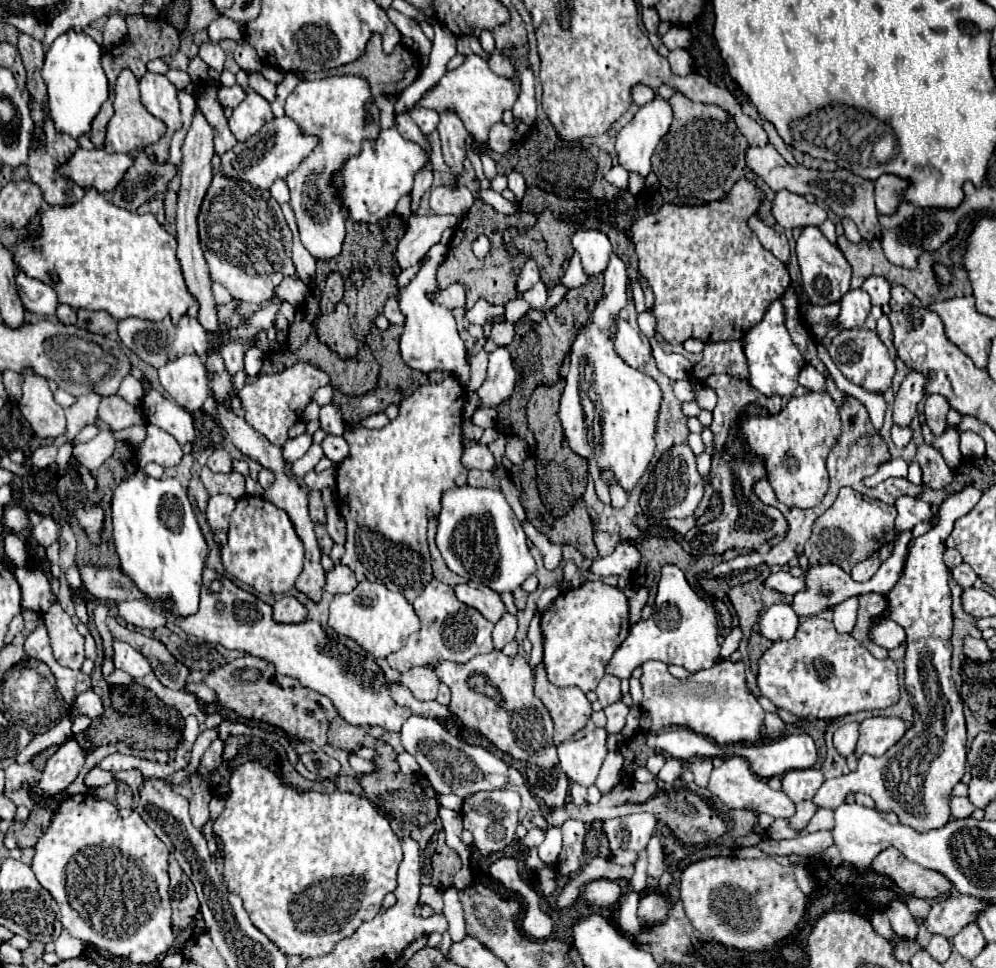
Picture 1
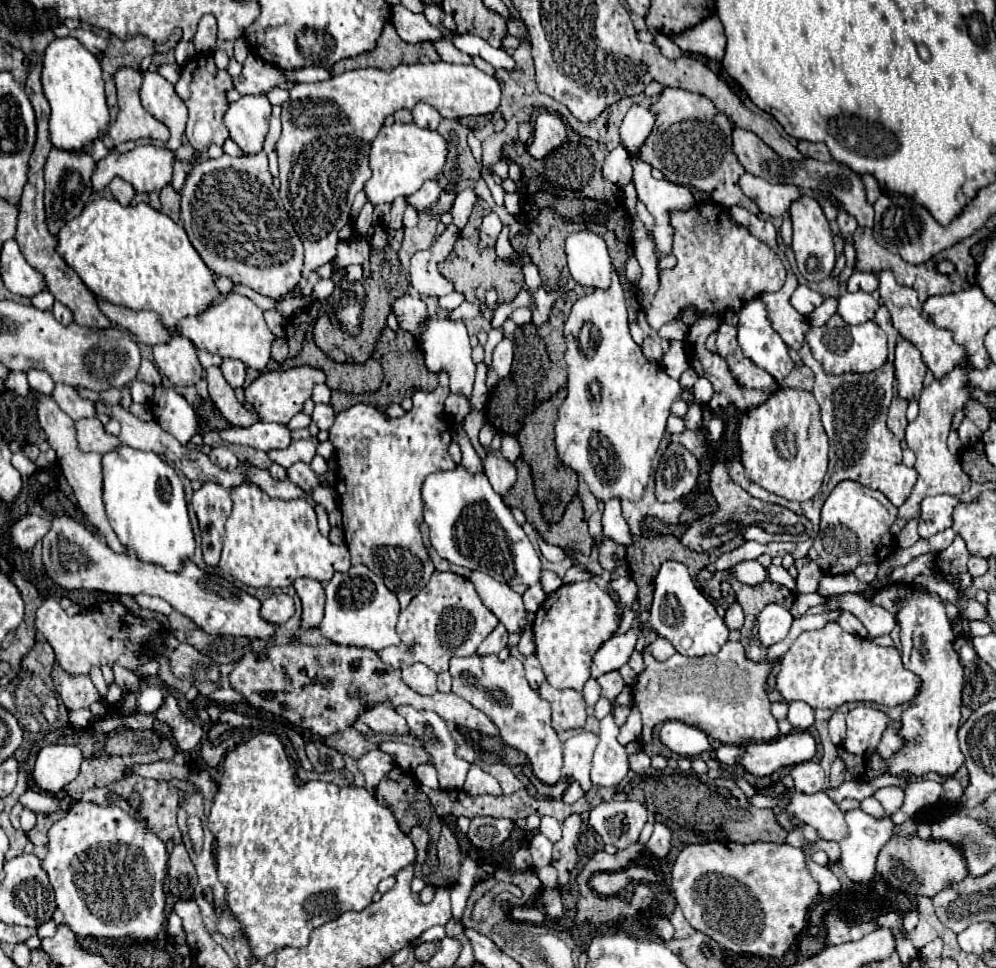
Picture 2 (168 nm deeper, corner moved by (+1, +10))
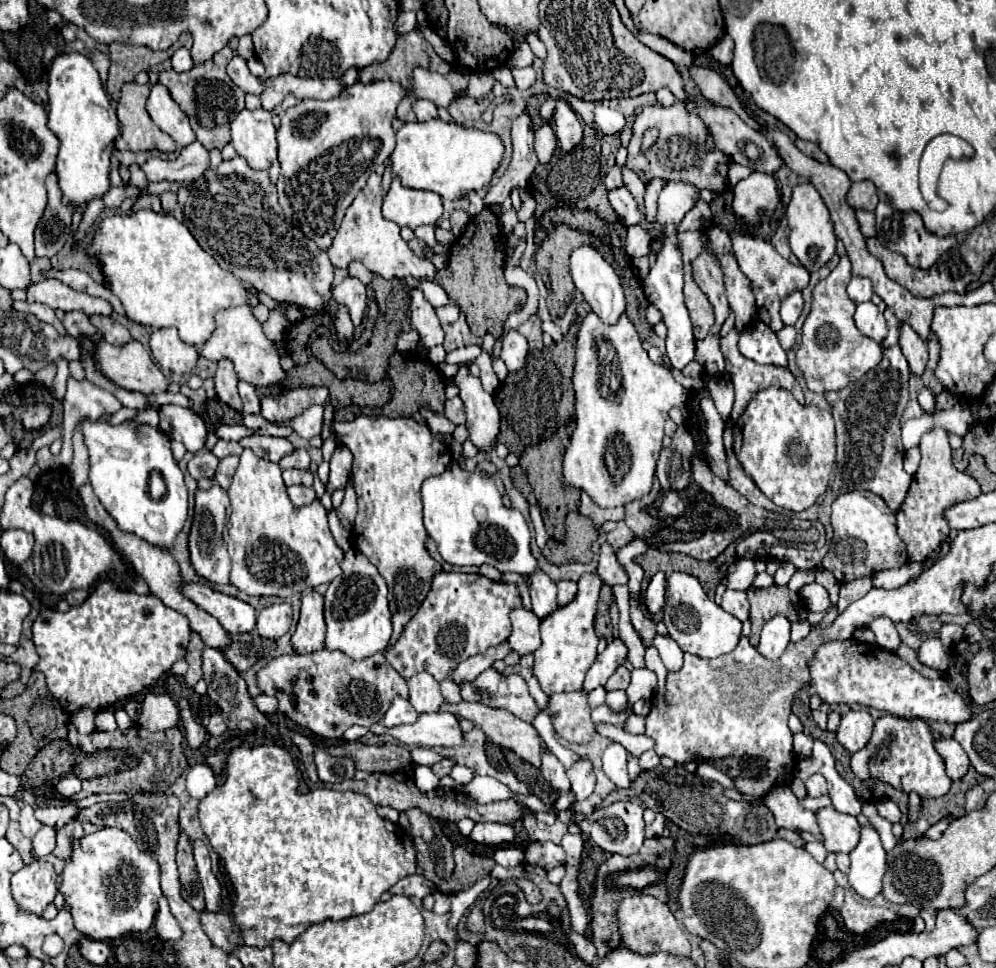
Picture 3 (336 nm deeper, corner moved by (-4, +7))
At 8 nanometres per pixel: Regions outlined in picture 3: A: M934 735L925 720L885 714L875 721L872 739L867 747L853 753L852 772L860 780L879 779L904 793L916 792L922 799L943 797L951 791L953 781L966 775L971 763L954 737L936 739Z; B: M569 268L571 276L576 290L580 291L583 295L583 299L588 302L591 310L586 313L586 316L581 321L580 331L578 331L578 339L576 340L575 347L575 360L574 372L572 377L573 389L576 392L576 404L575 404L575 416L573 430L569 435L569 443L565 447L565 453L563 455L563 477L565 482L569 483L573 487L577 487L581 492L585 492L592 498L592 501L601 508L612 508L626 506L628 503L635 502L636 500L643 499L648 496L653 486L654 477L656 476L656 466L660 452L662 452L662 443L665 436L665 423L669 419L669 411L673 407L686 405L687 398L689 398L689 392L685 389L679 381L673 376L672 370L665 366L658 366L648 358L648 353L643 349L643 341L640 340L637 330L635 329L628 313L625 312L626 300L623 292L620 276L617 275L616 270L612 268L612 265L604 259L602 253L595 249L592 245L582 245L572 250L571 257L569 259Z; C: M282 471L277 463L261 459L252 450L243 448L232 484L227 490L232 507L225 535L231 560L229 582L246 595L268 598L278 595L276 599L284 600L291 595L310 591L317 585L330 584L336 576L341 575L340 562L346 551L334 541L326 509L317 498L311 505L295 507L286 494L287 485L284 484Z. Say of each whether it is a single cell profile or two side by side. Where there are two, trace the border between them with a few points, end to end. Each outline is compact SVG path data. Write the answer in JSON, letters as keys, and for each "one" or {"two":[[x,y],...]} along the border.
{"A":{"two":[[937,739],[934,742],[934,748],[941,756],[945,772],[952,781]]},"B":{"two":[[590,310],[593,310],[609,324],[614,323],[624,311]]},"C":"one"}

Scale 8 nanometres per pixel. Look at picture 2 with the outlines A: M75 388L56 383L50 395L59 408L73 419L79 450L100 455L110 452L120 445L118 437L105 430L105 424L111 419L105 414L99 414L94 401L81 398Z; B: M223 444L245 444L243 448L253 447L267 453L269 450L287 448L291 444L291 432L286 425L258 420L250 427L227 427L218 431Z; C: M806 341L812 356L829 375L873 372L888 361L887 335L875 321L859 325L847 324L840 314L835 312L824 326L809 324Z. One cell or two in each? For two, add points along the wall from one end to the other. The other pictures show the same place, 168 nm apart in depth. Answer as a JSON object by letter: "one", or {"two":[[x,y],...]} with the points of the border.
{"A":{"two":[[74,421],[83,417],[96,416],[104,425]]},"B":"one","C":"one"}

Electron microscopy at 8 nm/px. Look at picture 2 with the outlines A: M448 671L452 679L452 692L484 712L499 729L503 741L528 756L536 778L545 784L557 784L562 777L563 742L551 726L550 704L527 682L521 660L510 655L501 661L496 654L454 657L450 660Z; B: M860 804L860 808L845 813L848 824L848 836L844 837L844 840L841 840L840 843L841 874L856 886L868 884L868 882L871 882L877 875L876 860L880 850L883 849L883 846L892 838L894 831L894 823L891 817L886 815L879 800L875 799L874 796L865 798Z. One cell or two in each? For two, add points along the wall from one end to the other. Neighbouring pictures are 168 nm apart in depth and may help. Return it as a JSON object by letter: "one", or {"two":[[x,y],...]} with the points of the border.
{"A":"one","B":{"two":[[860,809],[870,815],[886,816]]}}

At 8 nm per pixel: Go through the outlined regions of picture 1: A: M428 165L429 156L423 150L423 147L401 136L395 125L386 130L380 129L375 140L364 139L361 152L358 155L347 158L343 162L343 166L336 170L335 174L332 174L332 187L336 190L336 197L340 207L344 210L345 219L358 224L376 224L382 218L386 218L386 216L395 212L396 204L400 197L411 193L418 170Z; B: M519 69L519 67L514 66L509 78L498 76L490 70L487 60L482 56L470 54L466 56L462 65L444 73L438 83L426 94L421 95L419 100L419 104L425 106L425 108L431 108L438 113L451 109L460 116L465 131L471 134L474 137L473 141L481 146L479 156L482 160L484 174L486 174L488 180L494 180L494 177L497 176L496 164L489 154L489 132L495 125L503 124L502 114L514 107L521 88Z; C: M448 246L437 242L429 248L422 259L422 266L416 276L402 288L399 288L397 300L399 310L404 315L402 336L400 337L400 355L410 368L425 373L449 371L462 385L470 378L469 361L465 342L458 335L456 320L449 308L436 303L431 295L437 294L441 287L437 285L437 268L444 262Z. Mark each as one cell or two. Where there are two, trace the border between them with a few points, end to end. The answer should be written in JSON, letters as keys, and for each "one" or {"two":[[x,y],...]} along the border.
{"A":"one","B":"one","C":"one"}

